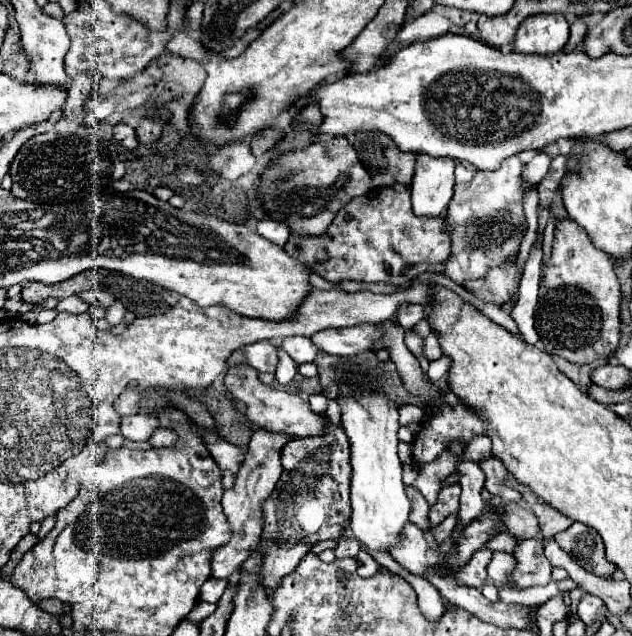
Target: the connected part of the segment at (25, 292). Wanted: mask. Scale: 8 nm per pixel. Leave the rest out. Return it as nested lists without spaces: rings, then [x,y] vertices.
[[[84,271],[84,273],[80,273],[78,277],[72,277],[72,279],[64,281],[64,283],[58,283],[58,285],[26,283],[24,289],[22,289],[22,299],[24,299],[26,303],[36,305],[36,303],[46,301],[48,297],[64,299],[64,297],[82,293],[82,289],[92,289],[92,287],[102,287],[102,289],[106,289],[110,295],[114,295],[116,301],[122,301],[122,303],[124,303],[124,307],[126,307],[128,313],[134,313],[136,317],[162,315],[162,311],[168,311],[168,309],[176,303],[176,297],[174,297],[170,291],[164,291],[164,287],[156,287],[156,283],[152,283],[152,281],[138,281],[138,279],[132,279],[132,277],[116,275],[114,271]]]

